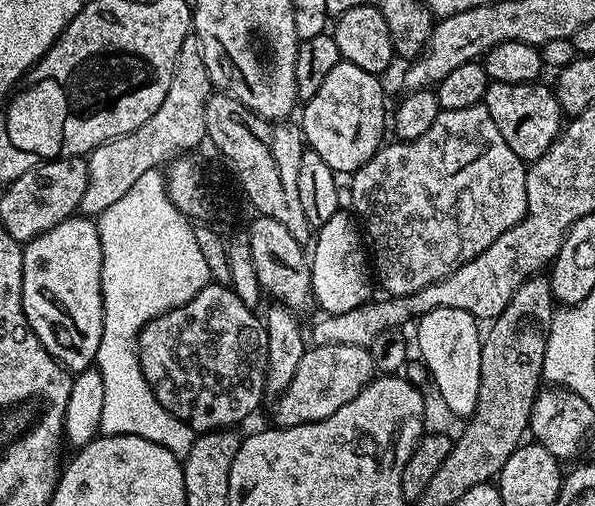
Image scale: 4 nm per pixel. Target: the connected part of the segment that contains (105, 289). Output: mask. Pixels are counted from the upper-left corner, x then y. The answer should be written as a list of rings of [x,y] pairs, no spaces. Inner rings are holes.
[[[159,169],[147,170],[141,178],[121,196],[114,200],[110,208],[106,208],[98,216],[100,227],[100,243],[102,244],[102,280],[100,295],[104,301],[104,319],[102,320],[102,344],[98,344],[94,369],[102,376],[102,420],[100,434],[133,434],[146,440],[154,440],[154,444],[162,444],[177,456],[190,452],[197,431],[191,430],[182,420],[178,420],[154,396],[150,384],[140,367],[136,355],[136,341],[140,329],[147,322],[154,320],[167,310],[186,304],[206,285],[210,279],[206,260],[202,260],[202,252],[198,248],[198,240],[193,223],[180,213],[180,209],[170,200],[166,178]]]

